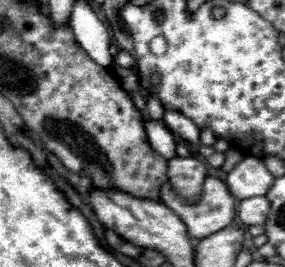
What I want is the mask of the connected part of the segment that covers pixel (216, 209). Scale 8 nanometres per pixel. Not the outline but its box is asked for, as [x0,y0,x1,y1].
[161,176,235,240]

